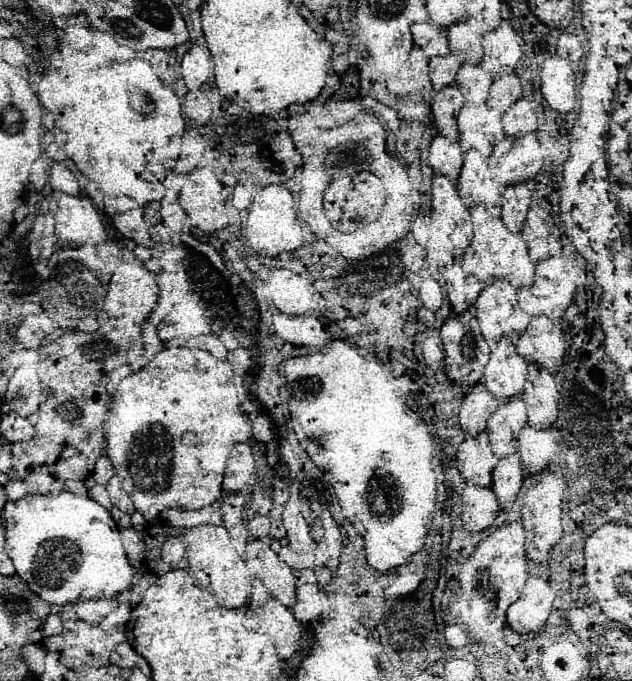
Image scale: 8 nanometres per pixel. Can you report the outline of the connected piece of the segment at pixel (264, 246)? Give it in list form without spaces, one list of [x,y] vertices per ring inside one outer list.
[[[265,184],[255,192],[251,214],[247,220],[247,238],[261,256],[273,256],[287,250],[297,250],[303,244],[303,232],[293,208],[293,196],[285,186]]]

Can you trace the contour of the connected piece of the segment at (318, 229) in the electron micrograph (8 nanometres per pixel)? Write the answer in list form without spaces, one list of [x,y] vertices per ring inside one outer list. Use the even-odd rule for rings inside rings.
[[[297,112],[289,116],[289,134],[293,138],[295,148],[301,150],[303,162],[303,180],[299,188],[299,214],[309,224],[311,232],[325,240],[335,252],[357,258],[367,254],[373,248],[381,248],[395,240],[401,240],[403,234],[409,230],[409,214],[411,214],[411,182],[407,178],[405,166],[385,152],[385,130],[381,120],[371,112],[357,112],[351,120],[335,128],[319,128],[307,112]],[[347,172],[373,172],[381,178],[385,188],[383,210],[377,220],[369,224],[361,224],[353,232],[339,232],[335,230],[321,210],[321,190],[339,174]]]

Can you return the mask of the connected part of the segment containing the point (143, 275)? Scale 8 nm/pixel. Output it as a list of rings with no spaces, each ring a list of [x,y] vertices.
[[[121,262],[115,270],[107,296],[103,300],[103,312],[109,318],[129,318],[133,322],[143,320],[159,298],[157,280],[135,262]]]

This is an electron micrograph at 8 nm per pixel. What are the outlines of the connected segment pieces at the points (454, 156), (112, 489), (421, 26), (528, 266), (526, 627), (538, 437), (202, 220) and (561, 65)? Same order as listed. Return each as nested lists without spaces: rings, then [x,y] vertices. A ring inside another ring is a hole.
[[[437,134],[429,146],[429,162],[437,172],[453,180],[463,162],[463,144],[457,140],[449,140],[443,134]]]
[[[113,476],[105,488],[107,488],[107,494],[109,494],[111,502],[113,502],[119,510],[123,510],[125,514],[133,514],[133,502],[131,502],[129,494],[121,488],[121,482],[119,482],[117,476]]]
[[[419,20],[411,24],[411,36],[415,44],[421,46],[421,50],[427,56],[445,54],[449,50],[449,36],[443,26],[431,22],[431,20]]]
[[[483,204],[471,206],[471,220],[473,220],[475,234],[473,234],[473,240],[467,246],[467,250],[461,254],[465,268],[485,282],[491,278],[497,278],[497,276],[505,276],[511,280],[513,286],[529,284],[535,276],[535,260],[529,254],[525,236],[519,230],[513,232],[511,228],[507,228],[501,218],[491,216]]]
[[[541,576],[531,578],[521,596],[507,608],[507,622],[517,632],[539,632],[553,612],[555,592]]]
[[[531,424],[521,428],[517,442],[528,474],[542,472],[552,460],[563,460],[562,448],[555,433],[549,428],[533,428]]]
[[[195,168],[185,174],[181,206],[199,230],[223,230],[227,226],[229,212],[221,198],[221,190],[223,184],[209,168]]]
[[[551,54],[547,56],[541,70],[541,86],[547,104],[557,112],[569,112],[577,100],[577,80],[575,68],[565,56]]]

